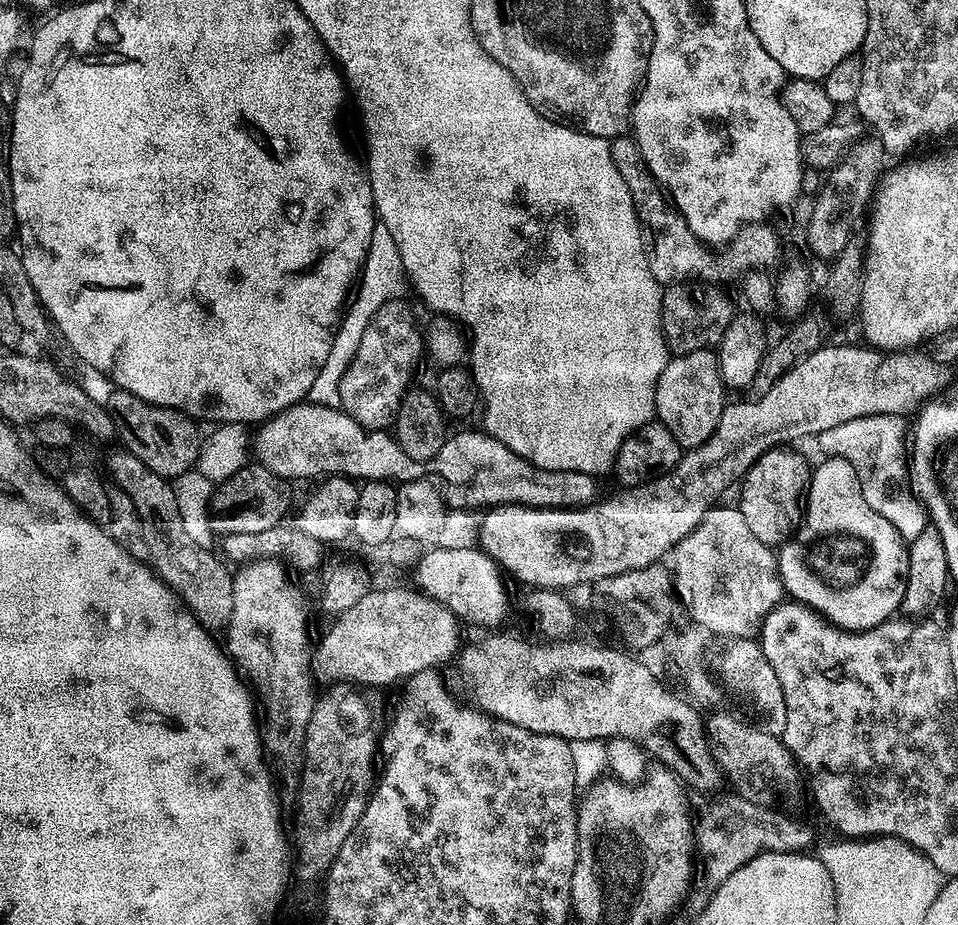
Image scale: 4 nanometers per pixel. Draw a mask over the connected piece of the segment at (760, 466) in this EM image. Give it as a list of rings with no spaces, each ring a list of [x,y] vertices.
[[[791,447],[771,448],[750,466],[740,488],[738,507],[746,526],[750,526],[754,538],[769,546],[781,543],[797,527],[802,516],[802,501],[810,479],[810,464]]]

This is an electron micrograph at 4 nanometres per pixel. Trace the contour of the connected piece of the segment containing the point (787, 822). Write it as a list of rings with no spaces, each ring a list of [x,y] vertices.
[[[729,794],[721,800],[716,800],[704,812],[704,817],[699,817],[698,823],[694,828],[694,848],[700,852],[708,861],[704,868],[708,871],[709,885],[715,886],[726,882],[734,870],[738,870],[746,862],[750,862],[754,857],[762,855],[764,852],[803,852],[807,853],[808,848],[816,840],[816,832],[804,820],[799,820],[796,816],[791,816],[788,812],[779,812],[776,808],[768,808],[767,803],[755,804],[746,798]]]

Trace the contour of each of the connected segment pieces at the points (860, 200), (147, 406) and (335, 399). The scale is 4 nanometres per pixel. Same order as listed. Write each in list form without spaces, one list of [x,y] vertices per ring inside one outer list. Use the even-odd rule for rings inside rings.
[[[861,138],[848,155],[827,173],[828,181],[825,182],[820,197],[815,197],[806,229],[808,248],[814,255],[821,256],[825,262],[831,262],[843,250],[846,242],[850,242],[855,229],[852,227],[859,222],[860,215],[867,208],[869,211],[873,203],[874,193],[877,191],[876,183],[884,172],[884,160],[886,161],[886,153],[880,140]]]
[[[112,390],[106,407],[116,424],[118,440],[123,447],[142,460],[154,473],[175,478],[197,467],[202,445],[197,421],[173,408],[146,402],[129,392]]]
[[[377,223],[374,234],[370,238],[370,250],[364,259],[364,266],[360,269],[358,283],[354,288],[354,295],[350,303],[345,307],[340,326],[336,329],[336,337],[330,346],[330,358],[326,358],[326,366],[314,378],[314,386],[310,386],[307,399],[314,404],[321,404],[330,408],[341,403],[340,384],[352,365],[352,360],[358,354],[358,348],[366,330],[373,323],[391,300],[396,300],[406,288],[406,277],[402,266],[402,254],[398,250],[398,242],[394,242],[394,234],[384,224]],[[356,296],[356,297],[355,297]]]

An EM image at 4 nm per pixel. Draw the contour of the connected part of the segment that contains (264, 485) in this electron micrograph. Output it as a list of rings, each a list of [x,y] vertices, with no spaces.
[[[252,462],[229,480],[215,489],[211,502],[214,511],[214,528],[224,536],[230,534],[254,534],[257,530],[270,530],[285,519],[288,507],[292,504],[292,492],[289,481],[271,472],[260,462]]]

